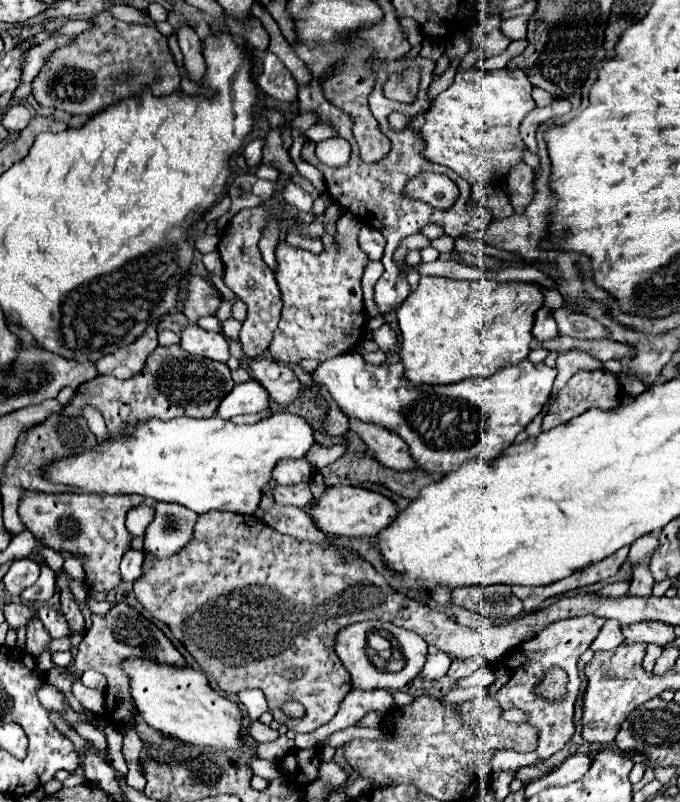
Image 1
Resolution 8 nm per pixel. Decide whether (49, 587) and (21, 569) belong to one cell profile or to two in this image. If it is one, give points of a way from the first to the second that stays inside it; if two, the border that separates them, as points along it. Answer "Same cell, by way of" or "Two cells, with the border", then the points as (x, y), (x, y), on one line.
Two cells, with the border (19, 597), (20, 594), (26, 588), (29, 588), (30, 586), (32, 586), (32, 584), (35, 584), (35, 581), (39, 578), (41, 568), (40, 564)

